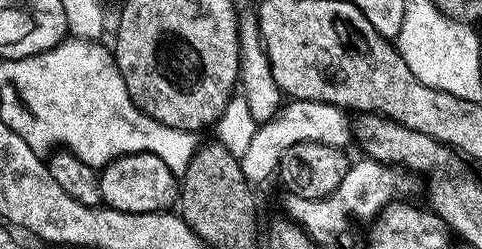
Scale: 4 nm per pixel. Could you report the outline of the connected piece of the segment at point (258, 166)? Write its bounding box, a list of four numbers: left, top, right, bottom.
[241,99,352,186]

